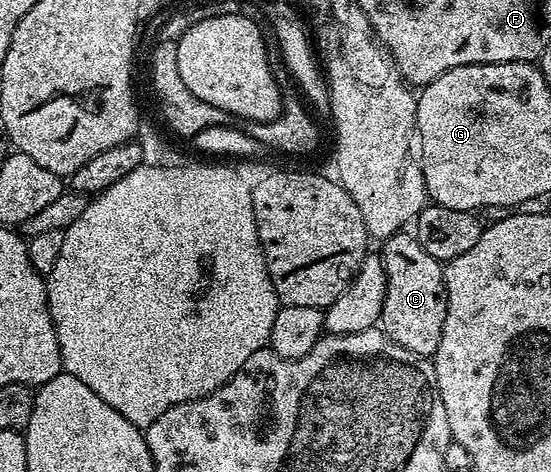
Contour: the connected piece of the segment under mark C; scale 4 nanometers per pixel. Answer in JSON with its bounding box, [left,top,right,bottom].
[381,230,447,357]

